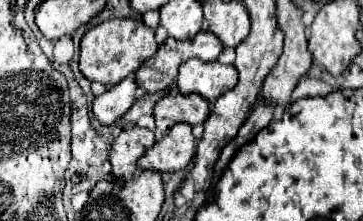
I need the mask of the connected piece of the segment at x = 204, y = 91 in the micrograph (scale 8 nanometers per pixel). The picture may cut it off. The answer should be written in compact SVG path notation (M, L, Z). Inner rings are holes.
M190 59L182 63L178 73L178 89L182 95L198 93L206 101L216 101L222 93L234 89L238 83L238 73L234 65L222 65L218 61L204 63L200 59Z

